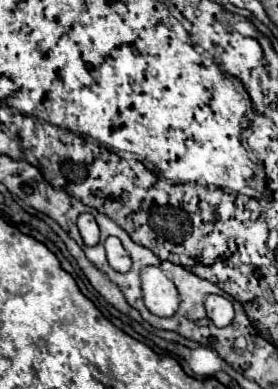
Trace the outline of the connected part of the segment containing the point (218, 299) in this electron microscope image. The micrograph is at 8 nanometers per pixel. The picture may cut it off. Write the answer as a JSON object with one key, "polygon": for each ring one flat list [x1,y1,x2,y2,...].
{"polygon":[[208,295,204,305,206,305,208,319,212,319,212,323,216,327,226,327,226,325,232,323,234,307,232,307,232,301,228,301,226,297,222,297,222,295]]}

